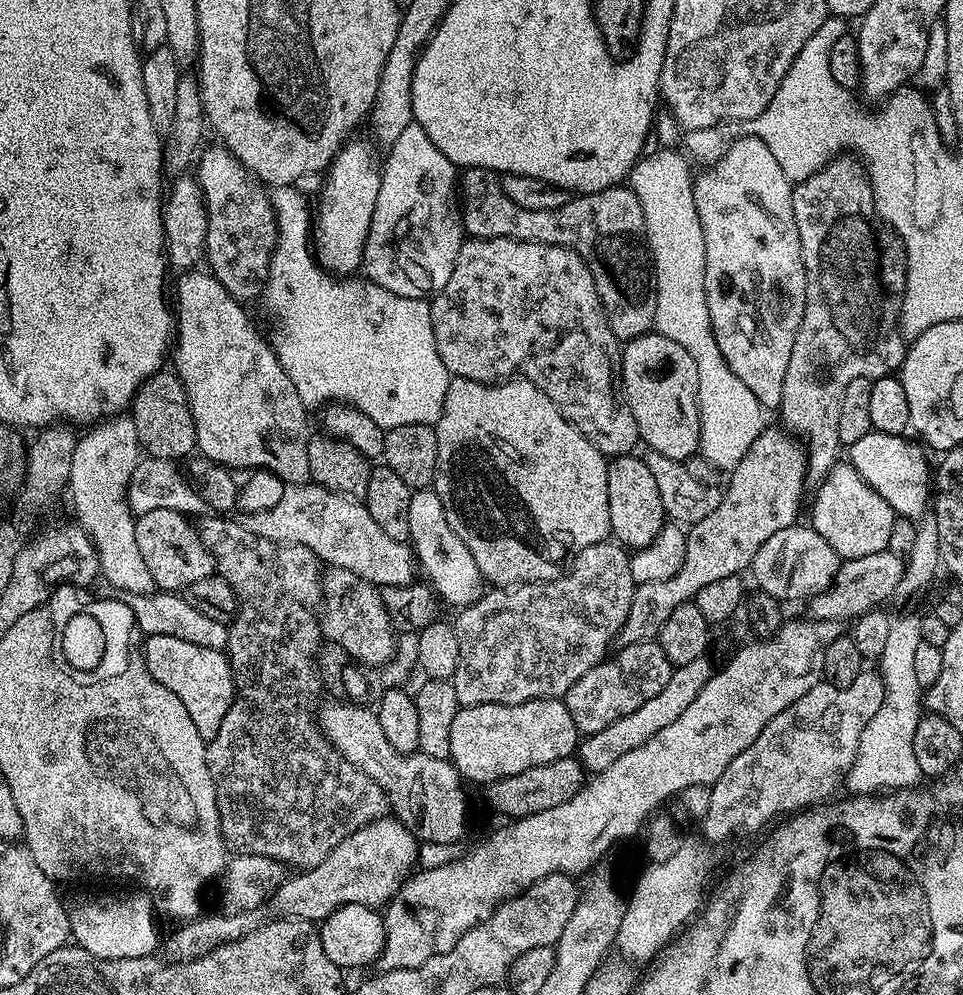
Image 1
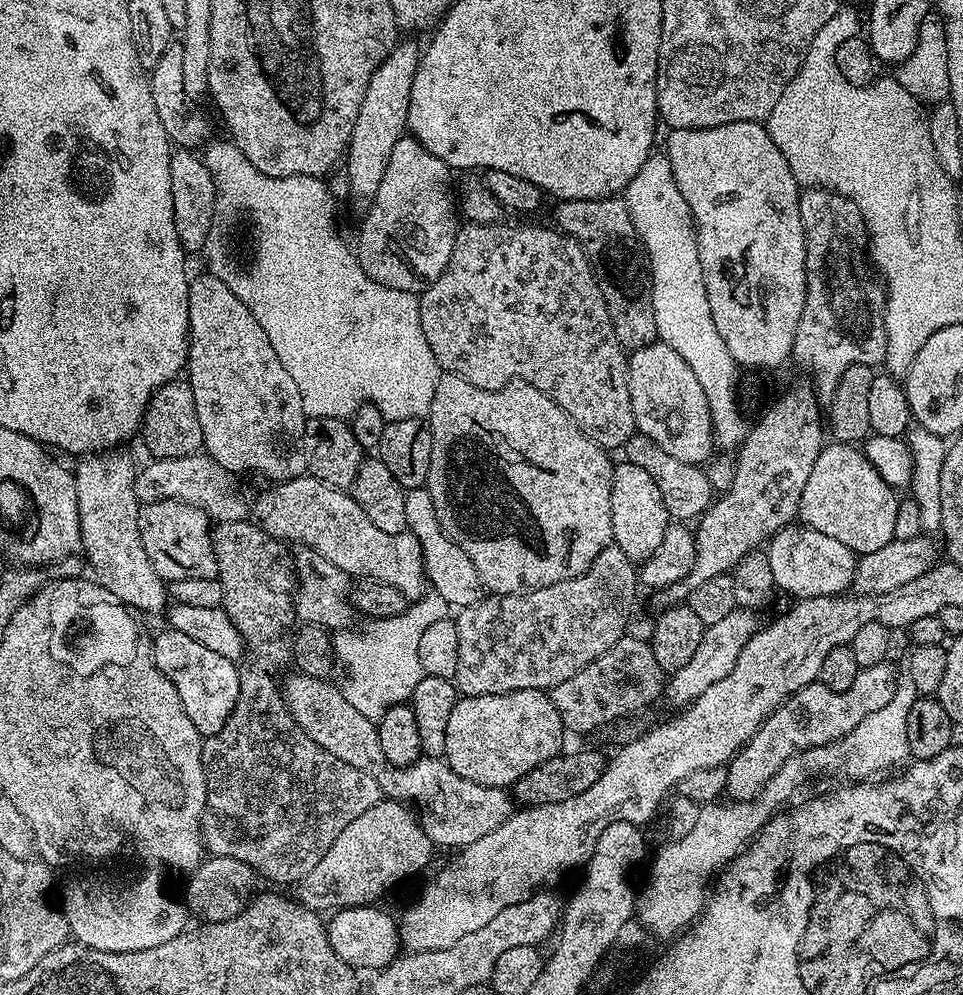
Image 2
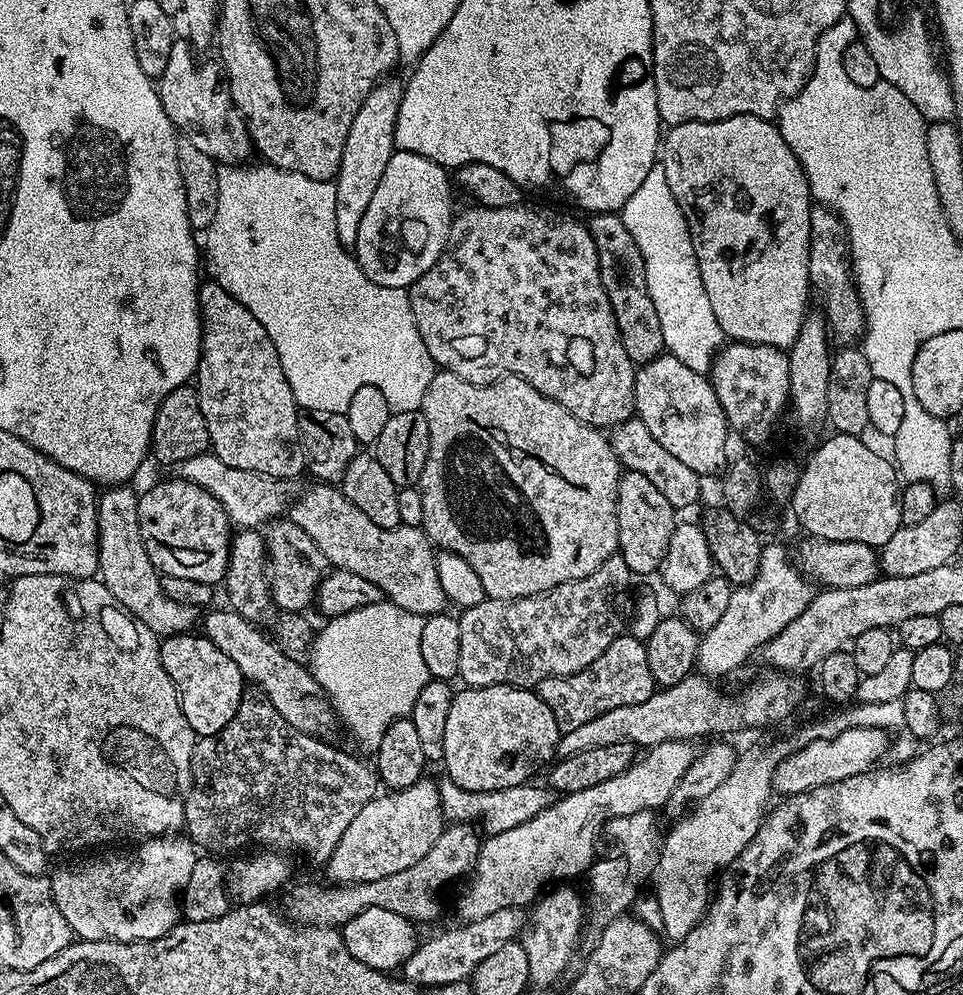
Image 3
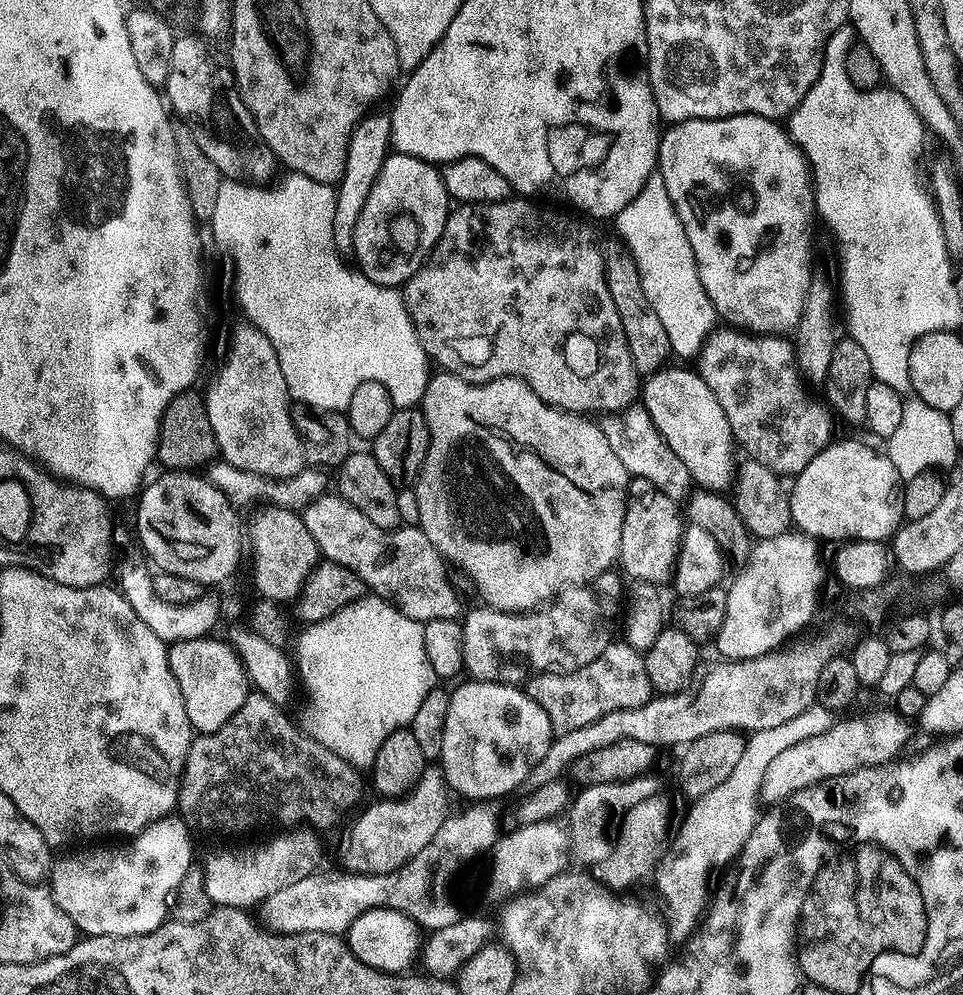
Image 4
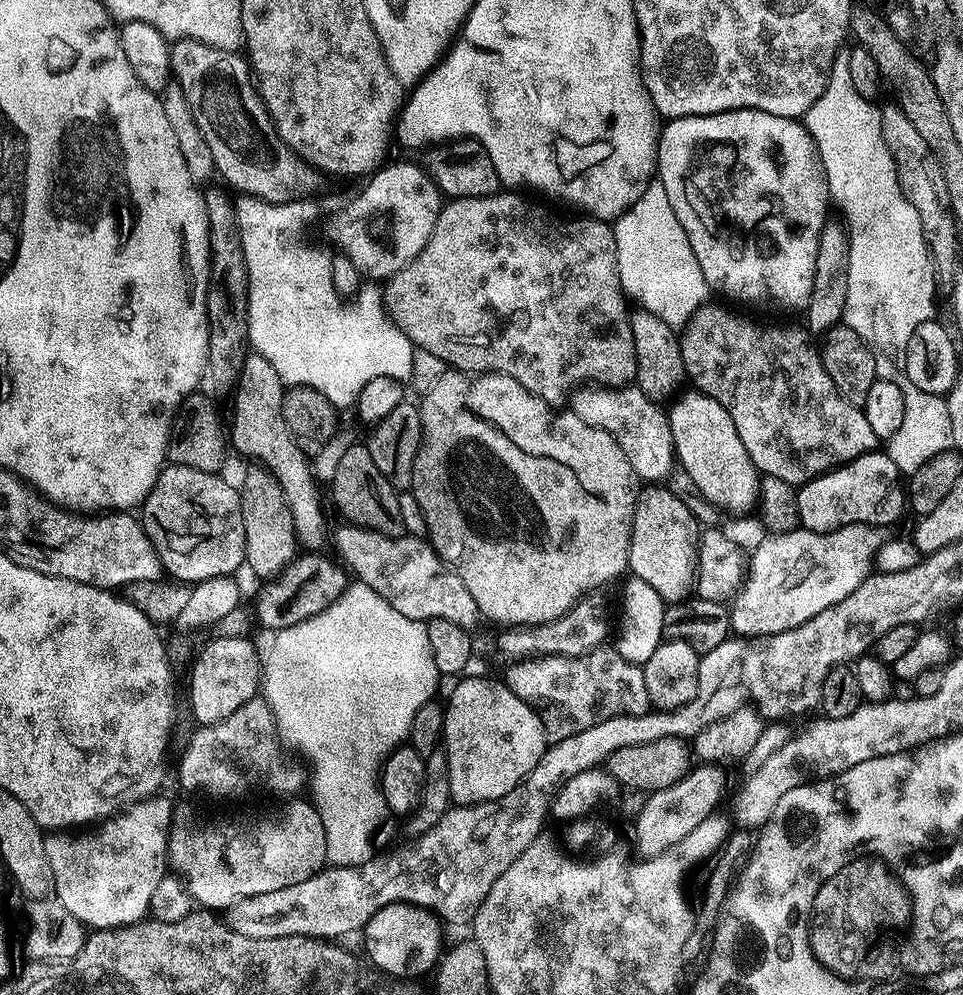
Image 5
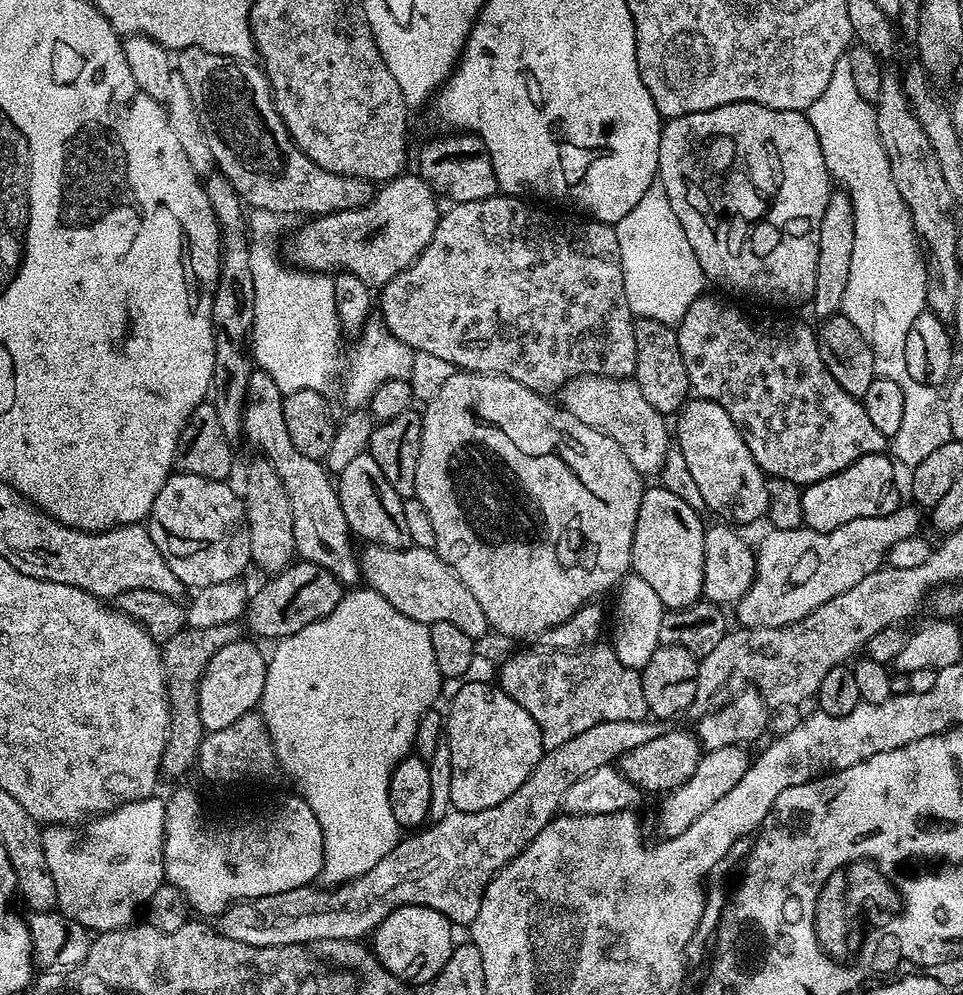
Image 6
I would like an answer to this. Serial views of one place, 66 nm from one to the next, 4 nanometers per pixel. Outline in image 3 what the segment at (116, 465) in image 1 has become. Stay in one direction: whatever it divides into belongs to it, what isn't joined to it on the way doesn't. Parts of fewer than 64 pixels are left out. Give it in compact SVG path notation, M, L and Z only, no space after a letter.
M112 486L99 493L96 506L98 530L100 531L100 571L98 579L110 594L114 594L117 604L122 605L136 621L147 626L156 637L163 638L191 633L195 629L192 627L195 624L197 627L198 624L197 609L182 606L178 602L174 602L174 598L166 598L160 581L161 573L157 572L156 567L150 562L150 554L146 554L146 546L142 542L140 519L136 509L138 496L137 493L132 493L130 489L131 487L128 486Z

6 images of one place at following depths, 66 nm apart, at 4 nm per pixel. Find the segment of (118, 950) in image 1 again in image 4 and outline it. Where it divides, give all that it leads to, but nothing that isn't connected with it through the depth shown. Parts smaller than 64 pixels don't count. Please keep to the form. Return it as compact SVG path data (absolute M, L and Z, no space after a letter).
M169 814L153 819L117 848L84 848L55 861L50 877L54 902L63 910L85 937L141 936L158 930L170 916L170 897L179 889L186 874L193 871L192 836L183 816Z

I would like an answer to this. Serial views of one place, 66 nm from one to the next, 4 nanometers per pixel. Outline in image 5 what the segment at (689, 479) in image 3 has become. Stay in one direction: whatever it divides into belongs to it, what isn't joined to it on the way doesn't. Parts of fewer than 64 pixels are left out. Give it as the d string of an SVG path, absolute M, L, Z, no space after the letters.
M635 386L582 390L570 402L571 411L582 418L582 422L598 430L606 430L606 434L610 434L614 442L622 446L626 462L630 462L633 472L644 482L667 481L678 464L668 414L660 407L657 401L651 400L643 390Z

